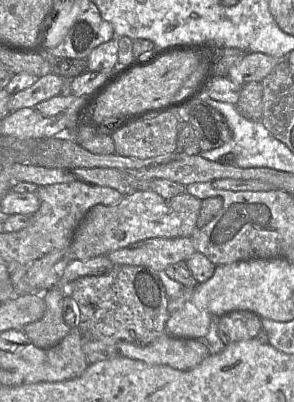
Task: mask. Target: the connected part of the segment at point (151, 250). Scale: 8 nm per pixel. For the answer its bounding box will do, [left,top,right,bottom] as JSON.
[107,237,195,271]

